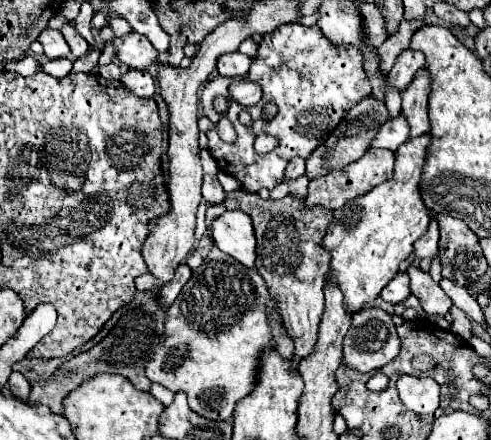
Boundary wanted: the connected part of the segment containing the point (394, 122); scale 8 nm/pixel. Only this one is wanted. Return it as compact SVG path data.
M401 111L397 117L383 123L383 127L379 129L379 133L377 133L371 147L381 147L381 149L395 151L407 139L409 139L409 123L407 123L407 119L405 119L405 115Z

